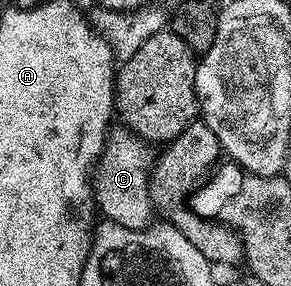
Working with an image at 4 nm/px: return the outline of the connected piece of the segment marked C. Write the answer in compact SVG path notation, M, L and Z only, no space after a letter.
M123 127L116 128L113 128L110 133L110 152L95 166L92 173L96 207L99 216L105 221L113 221L131 229L146 229L154 221L148 186L148 174L152 172L154 149L134 131Z

